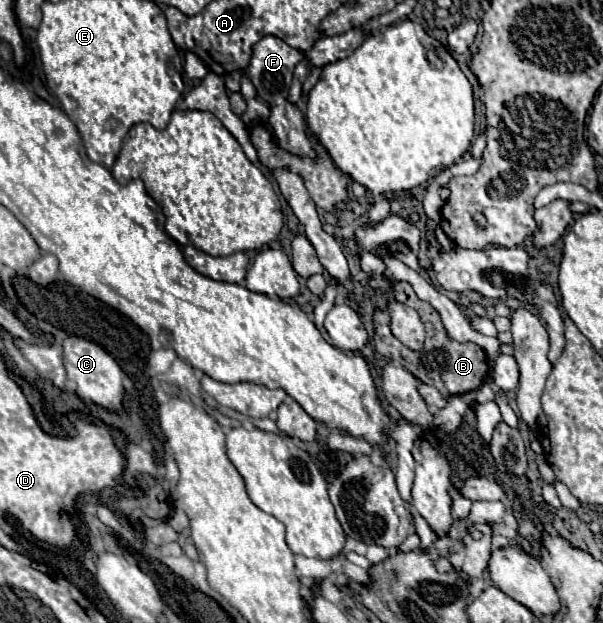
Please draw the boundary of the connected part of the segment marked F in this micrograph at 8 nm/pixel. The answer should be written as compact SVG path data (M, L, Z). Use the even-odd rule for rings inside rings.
M264 36L258 46L254 46L252 52L252 60L248 66L248 76L252 80L252 84L256 86L258 96L270 106L270 126L274 130L274 136L278 138L278 144L284 150L290 150L294 154L302 154L302 156L314 156L314 150L310 146L310 140L306 138L306 122L304 122L304 114L298 110L296 104L292 104L288 100L288 92L290 92L290 84L292 84L292 74L296 64L300 62L300 52L292 46L288 46L286 42L282 42L276 36Z

